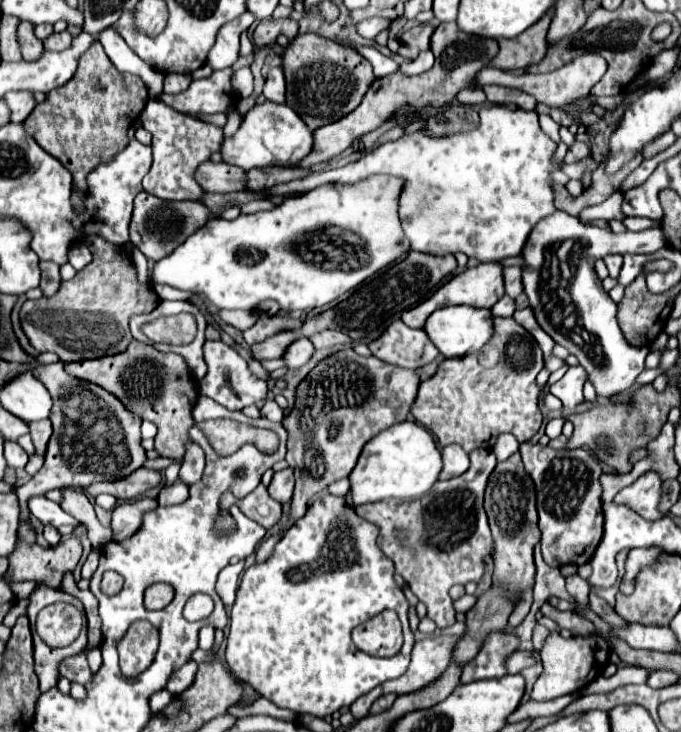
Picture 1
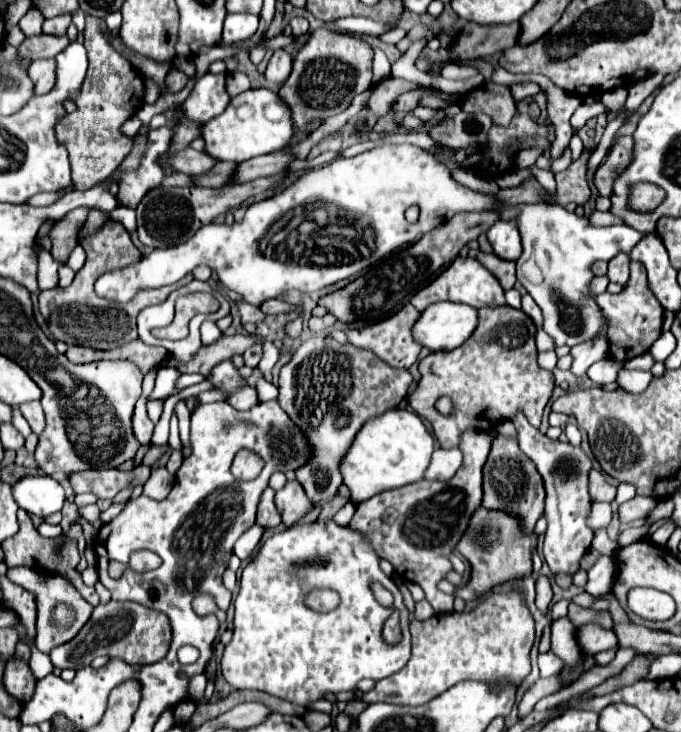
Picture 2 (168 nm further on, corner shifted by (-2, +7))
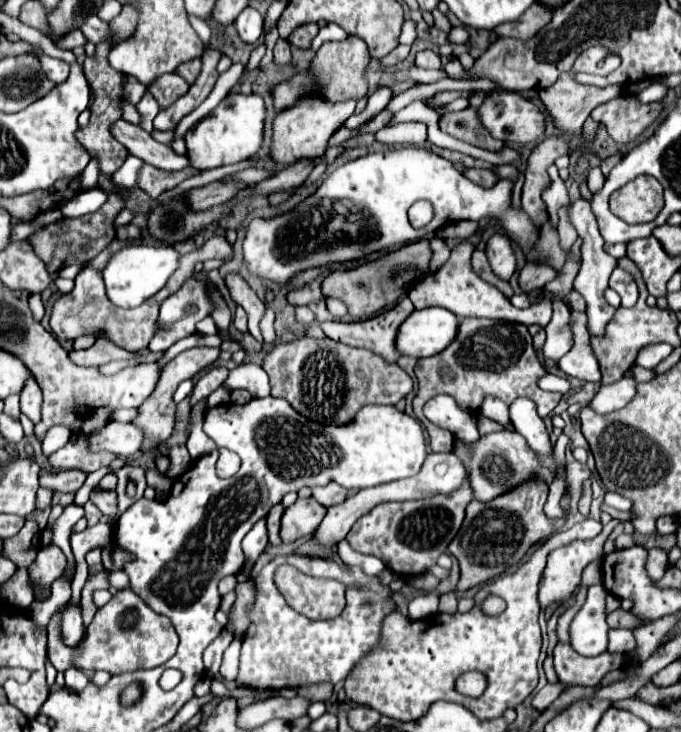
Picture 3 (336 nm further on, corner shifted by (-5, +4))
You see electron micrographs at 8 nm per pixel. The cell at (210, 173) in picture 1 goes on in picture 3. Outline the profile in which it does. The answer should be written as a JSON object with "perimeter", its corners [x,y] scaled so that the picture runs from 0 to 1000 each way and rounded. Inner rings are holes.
{"perimeter":[[[185,164],[167,167],[167,172],[162,178],[164,178],[164,186],[176,197],[182,197],[191,210],[209,216],[211,221],[217,221],[235,232],[258,235],[258,232],[270,232],[279,224],[273,210],[267,210],[267,213],[258,210],[250,199],[229,194],[214,178],[209,178],[206,172],[197,172]]]}

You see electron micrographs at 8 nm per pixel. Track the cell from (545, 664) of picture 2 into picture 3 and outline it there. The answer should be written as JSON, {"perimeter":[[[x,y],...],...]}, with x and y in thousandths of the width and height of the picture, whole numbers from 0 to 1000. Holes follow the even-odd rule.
{"perimeter":[[[816,880],[814,885],[814,913],[822,926],[822,932],[831,932],[837,937],[878,937],[887,921],[896,915],[913,913],[913,893],[884,891],[881,896],[860,899],[840,888],[837,880]]]}

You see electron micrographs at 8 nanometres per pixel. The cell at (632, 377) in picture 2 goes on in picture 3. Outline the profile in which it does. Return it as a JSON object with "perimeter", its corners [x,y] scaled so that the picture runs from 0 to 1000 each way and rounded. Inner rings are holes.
{"perimeter":[[[916,514],[907,522],[881,527],[878,538],[869,544],[866,557],[878,563],[902,563],[916,557],[934,541],[934,519],[928,514]]]}

